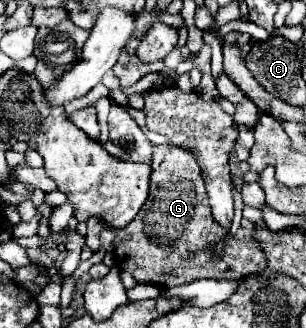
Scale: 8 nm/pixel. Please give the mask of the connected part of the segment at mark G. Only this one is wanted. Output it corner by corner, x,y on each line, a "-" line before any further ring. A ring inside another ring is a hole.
167,144
155,146
151,168
149,200
127,228
117,230
113,242
119,268
127,270
137,282
151,282
161,288
187,284
199,278
239,280
247,274
261,274
267,268
265,252
253,238
255,224
251,220
243,218
239,232
231,238
227,230
213,222
201,168
191,151
-
221,238
227,240
225,250
211,252
209,244

